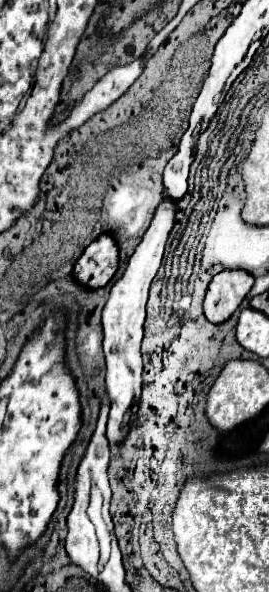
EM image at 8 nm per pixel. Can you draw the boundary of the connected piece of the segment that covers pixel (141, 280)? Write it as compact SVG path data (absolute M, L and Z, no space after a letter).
M163 198L163 202L155 210L149 230L145 232L141 244L137 246L135 254L131 256L125 274L113 284L109 300L103 308L103 330L105 330L103 350L105 350L105 358L107 358L107 398L111 402L107 438L109 438L111 450L119 448L125 442L125 438L137 418L139 398L141 398L141 390L143 390L141 340L143 340L143 324L145 324L145 306L149 300L151 280L157 276L157 270L161 266L161 258L165 252L169 232L175 226L177 210L179 210L177 200Z

